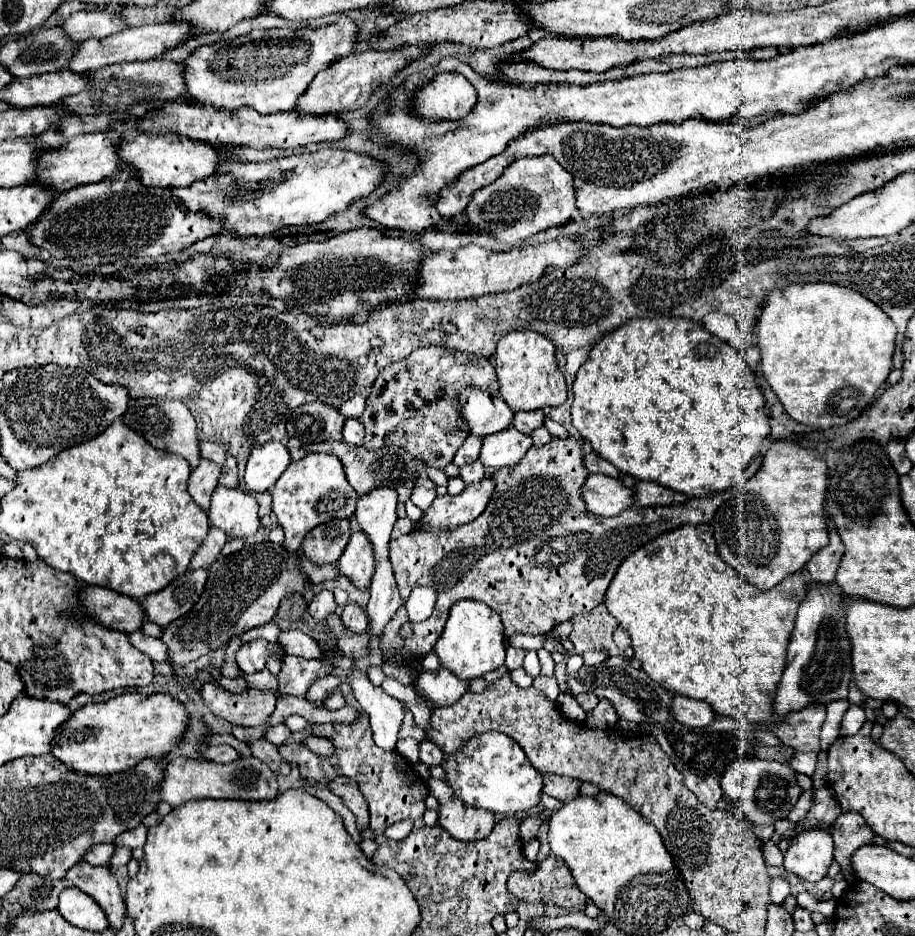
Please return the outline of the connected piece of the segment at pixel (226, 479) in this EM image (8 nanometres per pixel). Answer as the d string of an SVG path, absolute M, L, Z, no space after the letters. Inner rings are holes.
M228 455L226 463L222 465L222 475L220 475L220 485L224 487L236 487L238 481L238 469L236 469L236 461Z

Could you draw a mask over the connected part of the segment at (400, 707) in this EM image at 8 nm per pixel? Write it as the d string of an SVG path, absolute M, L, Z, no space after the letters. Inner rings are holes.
M334 667L330 673L338 675L342 681L348 681L352 685L356 701L362 705L364 713L370 717L376 745L386 751L396 749L398 729L402 725L406 705L398 699L388 697L382 687L374 687L368 681L366 673L358 671L356 667L350 671Z

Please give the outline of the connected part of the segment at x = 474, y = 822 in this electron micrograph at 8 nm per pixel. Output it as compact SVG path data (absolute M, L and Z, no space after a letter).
M440 779L426 781L430 795L440 801L438 823L458 841L478 841L486 837L494 827L494 815L490 811L468 807L452 797L448 783Z

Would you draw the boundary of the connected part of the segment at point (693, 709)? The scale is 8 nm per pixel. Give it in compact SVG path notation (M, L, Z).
M684 695L674 697L672 715L676 721L688 727L706 727L716 719L716 713L712 713L712 707L708 707L708 703Z

